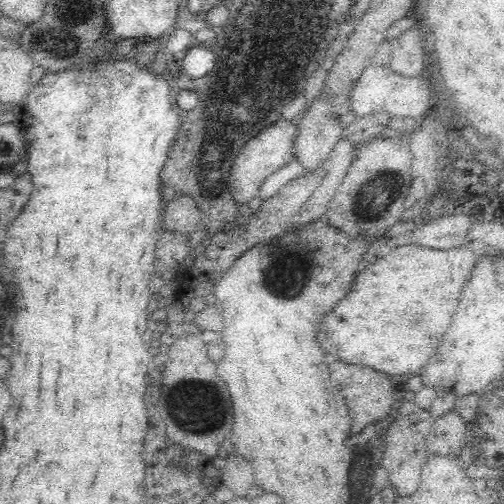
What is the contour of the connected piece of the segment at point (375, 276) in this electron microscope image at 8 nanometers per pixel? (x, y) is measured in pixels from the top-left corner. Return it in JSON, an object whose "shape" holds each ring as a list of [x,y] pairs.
{"shape":[[[473,239],[454,250],[434,250],[414,244],[394,248],[392,256],[376,260],[376,264],[364,268],[364,272],[360,272],[356,278],[354,290],[348,292],[346,298],[342,298],[340,304],[324,318],[324,326],[320,328],[322,334],[318,336],[322,348],[330,354],[336,354],[346,364],[366,364],[376,368],[378,372],[386,372],[387,375],[396,376],[420,370],[428,362],[428,358],[434,356],[434,352],[438,352],[442,332],[446,332],[450,316],[454,316],[460,292],[466,286],[468,278],[472,276],[470,272],[474,270],[476,262],[488,256],[494,258],[495,262],[495,257],[501,253],[503,253],[501,250],[496,250],[483,241]]]}

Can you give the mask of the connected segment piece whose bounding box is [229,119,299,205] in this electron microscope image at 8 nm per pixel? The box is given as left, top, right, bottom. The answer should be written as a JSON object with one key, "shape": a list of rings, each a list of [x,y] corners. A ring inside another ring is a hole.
{"shape":[[[279,119],[273,126],[266,128],[240,148],[240,152],[233,160],[229,178],[229,190],[237,205],[247,204],[259,197],[264,180],[291,161],[294,141],[298,135],[297,126],[290,121]]]}

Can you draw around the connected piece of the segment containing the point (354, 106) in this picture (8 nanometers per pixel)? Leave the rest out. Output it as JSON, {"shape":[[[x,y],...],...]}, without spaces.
{"shape":[[[382,58],[369,65],[356,80],[347,97],[347,104],[356,116],[366,116],[366,114],[372,114],[376,110],[388,110],[390,114],[398,114],[400,118],[412,116],[412,118],[422,120],[431,113],[433,94],[434,92],[429,90],[423,77],[400,77],[400,75],[390,71],[387,63]]]}

